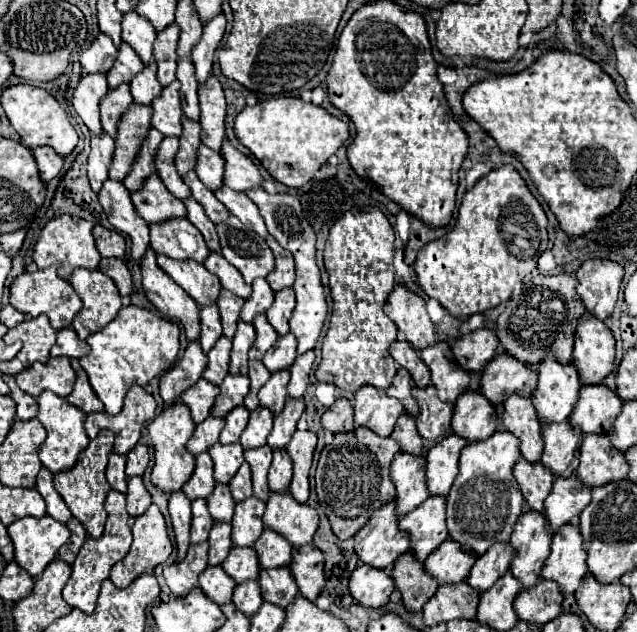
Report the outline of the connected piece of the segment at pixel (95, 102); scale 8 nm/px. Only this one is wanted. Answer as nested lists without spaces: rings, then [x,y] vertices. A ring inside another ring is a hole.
[[[94,72],[94,74],[82,74],[72,94],[72,106],[76,114],[84,120],[88,130],[94,134],[102,132],[98,108],[106,92],[108,92],[106,76],[102,76],[102,72]]]

